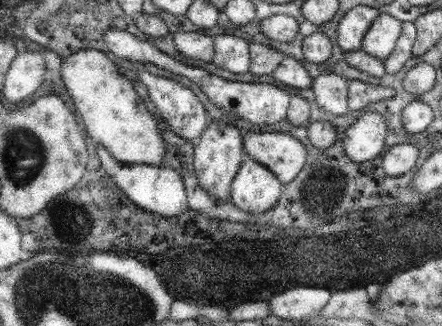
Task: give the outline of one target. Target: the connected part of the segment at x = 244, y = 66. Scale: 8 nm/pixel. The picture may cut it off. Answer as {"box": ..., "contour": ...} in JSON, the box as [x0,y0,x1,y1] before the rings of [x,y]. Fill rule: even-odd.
{"box":[212,35,250,75],"contour":[[[232,35],[214,37],[214,57],[212,63],[235,74],[248,75],[250,71],[250,45],[245,40]]]}

